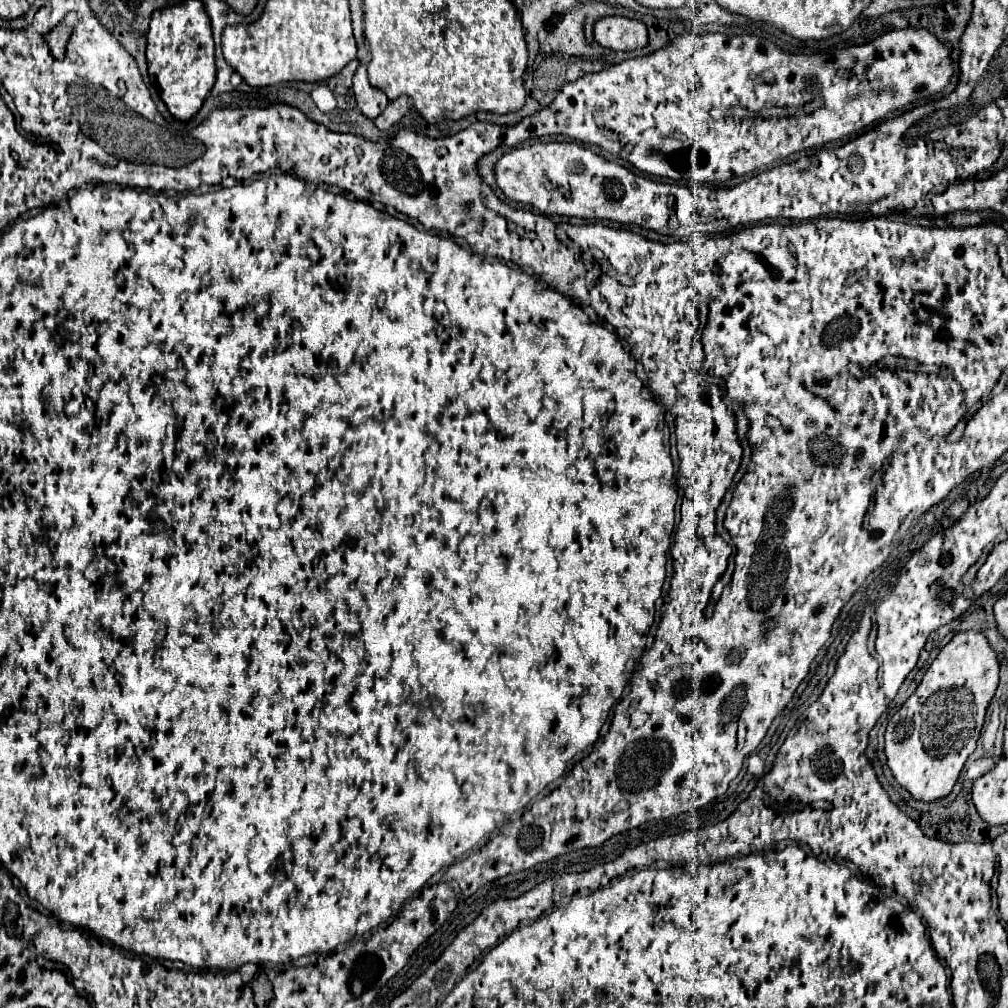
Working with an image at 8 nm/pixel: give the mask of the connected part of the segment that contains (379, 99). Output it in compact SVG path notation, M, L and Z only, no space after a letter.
M359 66L355 76L353 76L353 92L355 92L355 100L359 110L367 116L367 118L377 118L385 106L389 104L387 96L375 88L371 88L369 80L367 80L367 68Z

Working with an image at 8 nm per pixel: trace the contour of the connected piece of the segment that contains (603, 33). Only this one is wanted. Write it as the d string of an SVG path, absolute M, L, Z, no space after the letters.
M605 16L595 22L595 40L611 50L637 50L649 42L647 26L625 16Z

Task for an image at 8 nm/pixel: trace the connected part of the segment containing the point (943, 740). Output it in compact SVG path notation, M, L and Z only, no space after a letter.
M959 632L953 640L937 654L933 664L927 668L917 690L901 704L897 714L887 724L885 730L885 754L887 764L895 776L895 780L915 798L923 802L933 802L951 794L957 778L963 770L965 760L973 754L979 732L983 726L985 710L997 690L999 682L999 662L989 646L987 638L979 632Z

